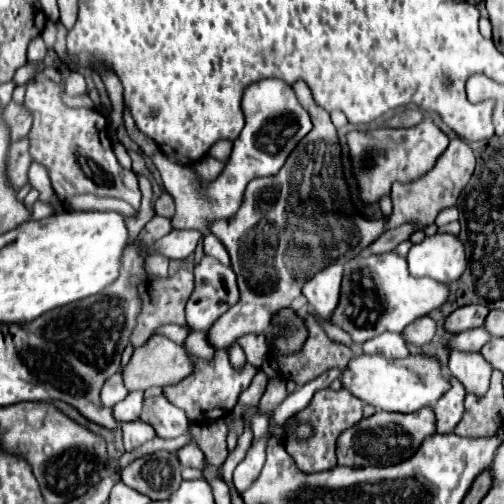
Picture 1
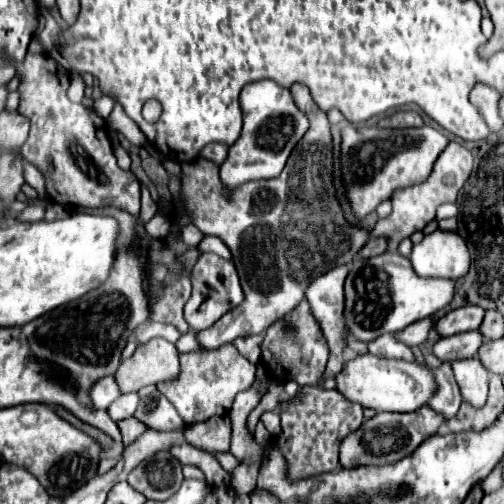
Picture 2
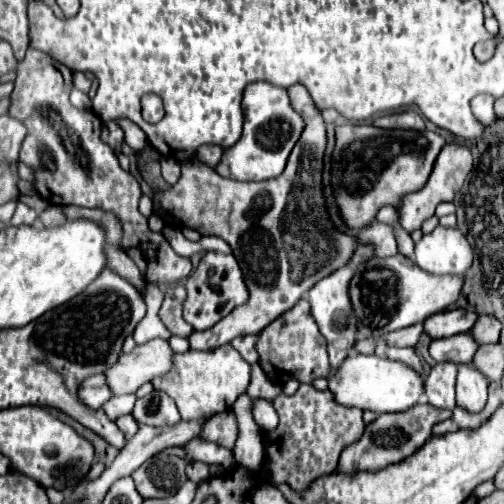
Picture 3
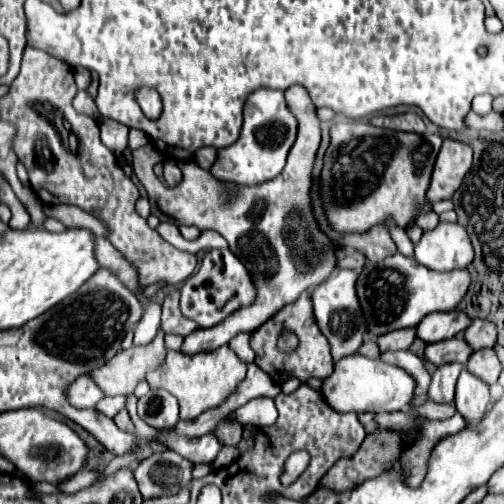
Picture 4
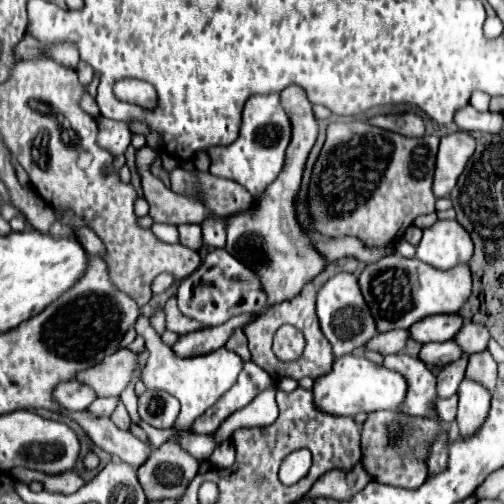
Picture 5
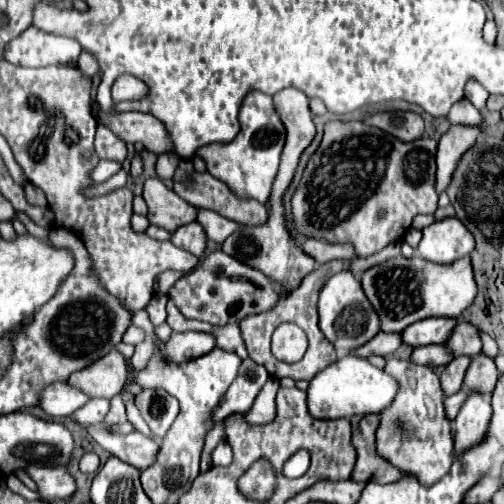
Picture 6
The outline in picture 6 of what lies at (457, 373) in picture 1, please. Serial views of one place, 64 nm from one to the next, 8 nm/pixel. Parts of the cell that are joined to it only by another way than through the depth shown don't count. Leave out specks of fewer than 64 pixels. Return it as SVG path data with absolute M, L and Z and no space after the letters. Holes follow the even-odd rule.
M468 390L468 398L464 400L458 416L456 416L456 442L454 450L464 452L480 440L480 436L488 430L488 420L492 416L490 402L478 390Z

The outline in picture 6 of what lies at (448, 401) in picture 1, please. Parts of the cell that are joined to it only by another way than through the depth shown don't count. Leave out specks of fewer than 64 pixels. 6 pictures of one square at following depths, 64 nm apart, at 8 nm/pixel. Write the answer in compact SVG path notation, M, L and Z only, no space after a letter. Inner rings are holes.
M458 356L456 360L452 360L452 364L444 368L444 372L440 374L440 384L446 396L452 396L462 388L462 380L464 380L464 372L468 364L470 364L468 356Z

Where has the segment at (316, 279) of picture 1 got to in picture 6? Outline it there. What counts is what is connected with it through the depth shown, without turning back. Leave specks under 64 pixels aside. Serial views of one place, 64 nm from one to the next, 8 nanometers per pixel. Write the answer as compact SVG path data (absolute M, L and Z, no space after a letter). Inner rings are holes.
M348 270L334 274L324 284L324 288L320 290L318 314L320 314L320 330L334 344L336 352L354 352L380 332L380 320L376 318L372 304L364 296L364 290L356 280L356 276Z

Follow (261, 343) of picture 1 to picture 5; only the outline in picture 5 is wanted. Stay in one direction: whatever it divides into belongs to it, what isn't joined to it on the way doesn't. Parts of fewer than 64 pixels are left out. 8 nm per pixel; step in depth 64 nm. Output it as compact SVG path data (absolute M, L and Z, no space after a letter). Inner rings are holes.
M236 330L228 342L226 342L226 348L236 352L244 362L248 362L252 356L250 356L250 350L248 350L248 340L246 340L246 334L242 330Z

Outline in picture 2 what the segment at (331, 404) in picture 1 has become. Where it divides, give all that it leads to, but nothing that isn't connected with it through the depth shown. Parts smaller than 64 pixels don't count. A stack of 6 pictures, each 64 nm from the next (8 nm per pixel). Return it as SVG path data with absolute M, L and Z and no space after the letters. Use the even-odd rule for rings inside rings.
M304 386L304 388L300 388L298 396L300 396L300 400L296 400L296 404L282 402L282 406L284 406L282 432L276 438L276 446L284 452L284 456L288 460L288 474L292 478L304 478L304 476L316 476L320 472L332 472L340 466L338 464L340 440L362 424L362 406L356 402L350 402L348 398L344 400L344 396L338 390L326 390L322 386Z

